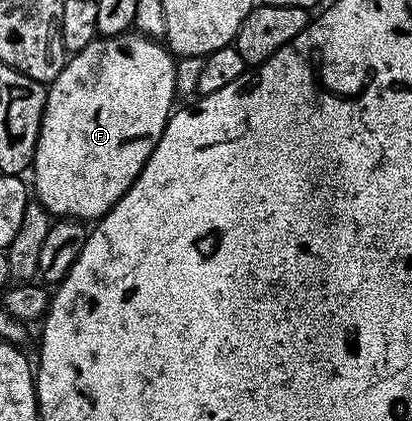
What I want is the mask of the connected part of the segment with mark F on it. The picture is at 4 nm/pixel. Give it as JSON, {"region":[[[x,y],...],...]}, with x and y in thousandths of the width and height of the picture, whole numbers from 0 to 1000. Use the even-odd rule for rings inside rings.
{"region":[[[337,78],[235,88],[223,95],[218,107],[209,107],[209,116],[199,116],[194,124],[177,128],[158,147],[150,173],[141,173],[141,183],[117,207],[107,276],[97,290],[97,323],[87,337],[87,371],[78,375],[73,399],[73,416],[87,423],[87,444],[83,435],[85,470],[104,485],[119,511],[129,515],[163,515],[187,525],[216,525],[214,520],[240,525],[308,458],[316,439],[337,420],[340,404],[354,392],[364,363],[383,344],[383,335],[408,295],[408,276],[422,261],[417,235],[425,238],[430,233],[425,211],[427,152],[430,143],[396,100]]]}

